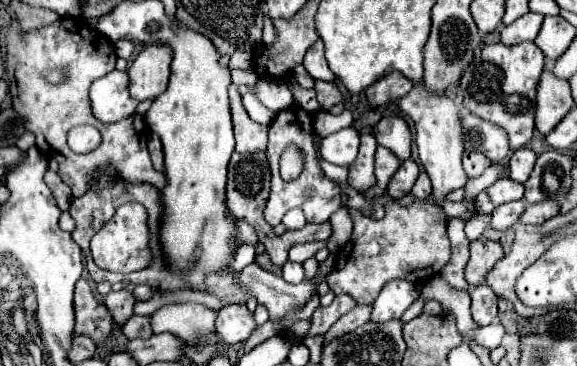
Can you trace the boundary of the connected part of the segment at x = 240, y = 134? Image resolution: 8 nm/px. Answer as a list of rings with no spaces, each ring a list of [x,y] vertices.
[[[235,84],[229,86],[229,100],[231,100],[231,116],[233,116],[233,128],[235,128],[235,142],[237,142],[235,150],[241,154],[265,150],[267,126],[261,126],[249,118]]]

